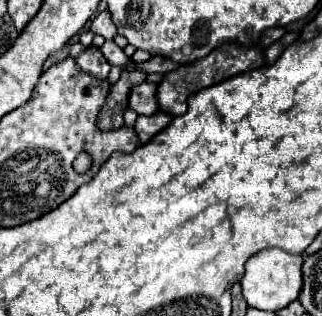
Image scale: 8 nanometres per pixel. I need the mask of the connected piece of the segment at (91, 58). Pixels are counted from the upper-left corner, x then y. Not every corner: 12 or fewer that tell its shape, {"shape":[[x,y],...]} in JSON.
{"shape":[[97,46],[85,48],[77,66],[95,78],[107,78],[111,64]]}

